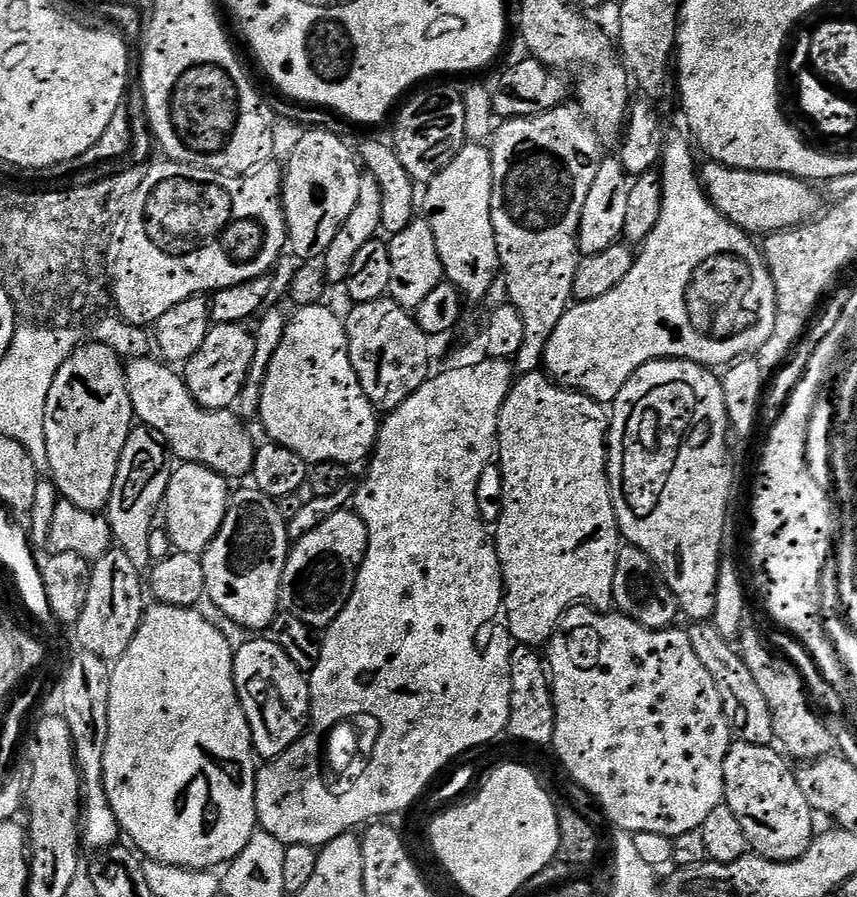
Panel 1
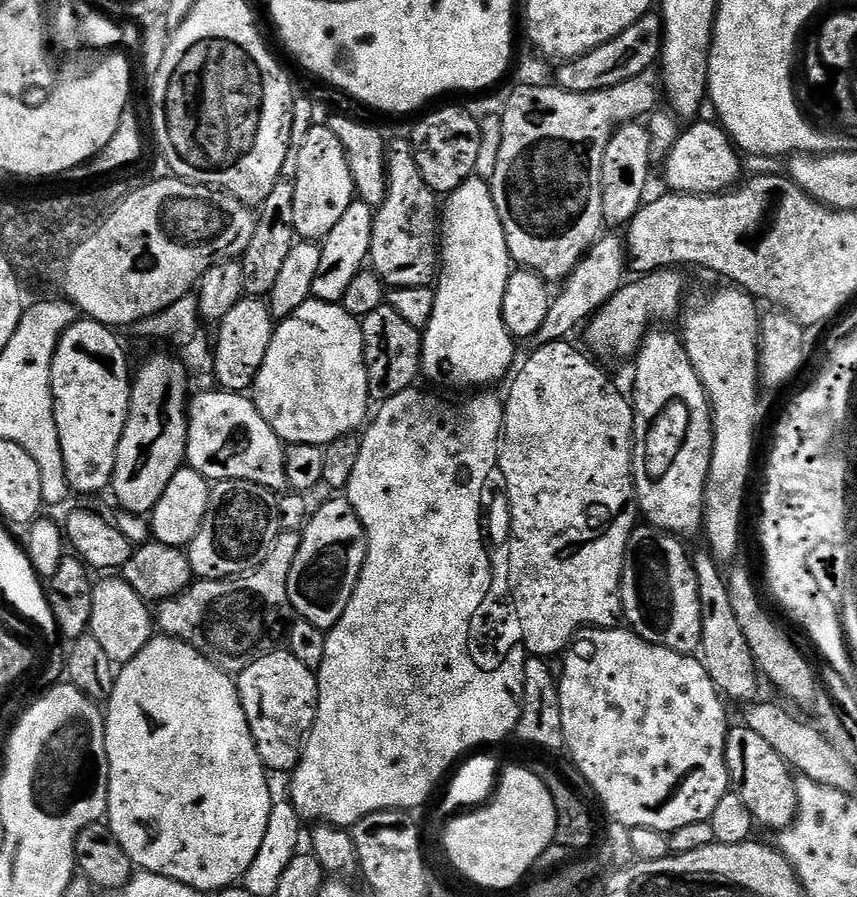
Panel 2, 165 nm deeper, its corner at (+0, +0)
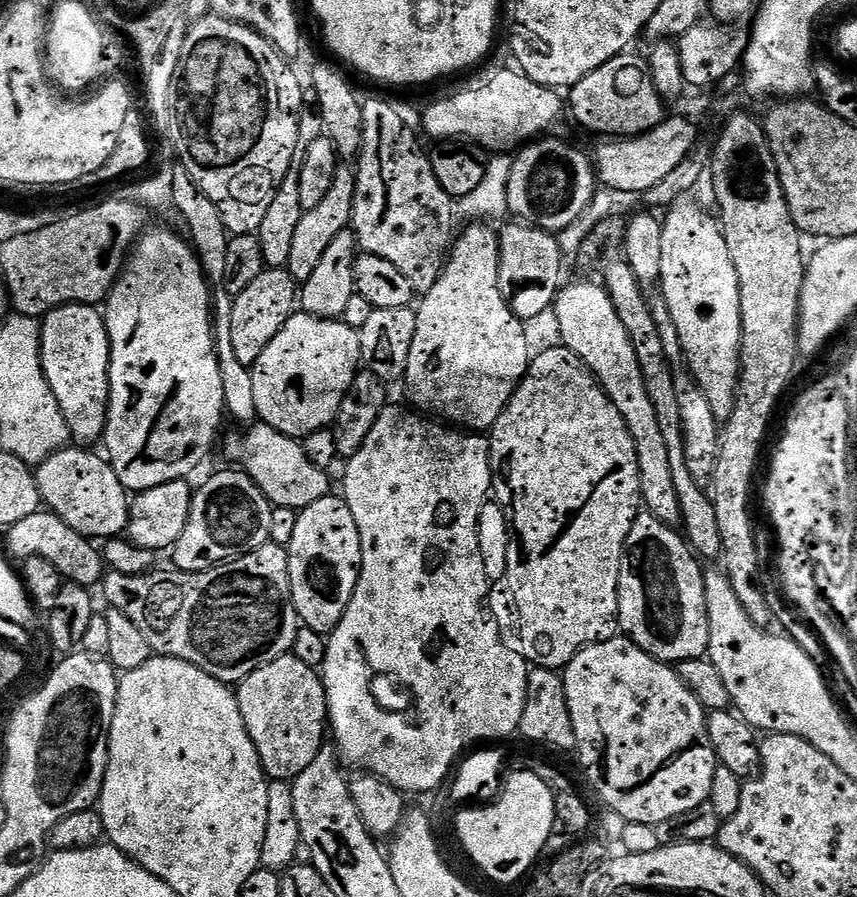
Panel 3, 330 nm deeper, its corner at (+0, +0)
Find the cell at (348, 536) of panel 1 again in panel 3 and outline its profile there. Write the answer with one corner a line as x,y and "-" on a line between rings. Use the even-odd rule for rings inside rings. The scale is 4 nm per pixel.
329,494
303,508
296,518
294,538
290,538
286,547
292,601
301,625
331,634
342,614
346,614
346,606
350,606
362,566
360,535
348,503
339,495

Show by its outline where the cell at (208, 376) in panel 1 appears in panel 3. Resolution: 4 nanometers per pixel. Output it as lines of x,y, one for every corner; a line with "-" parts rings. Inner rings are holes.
268,268
242,294
232,300
233,317
231,319
231,345
234,346
235,357
242,366
251,369
258,362
262,350
274,342
274,338
286,326
298,304
298,285
287,270

